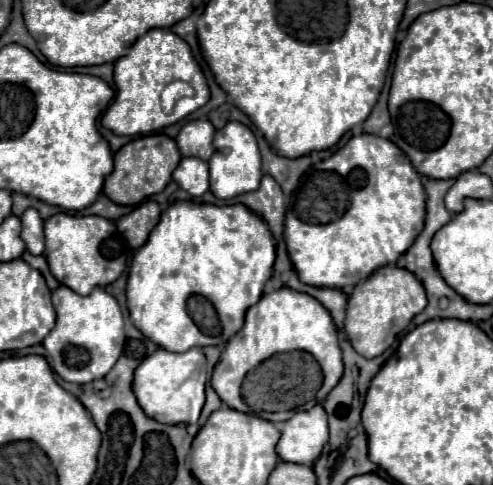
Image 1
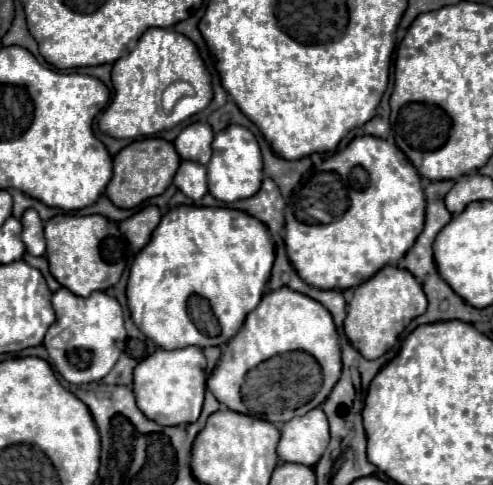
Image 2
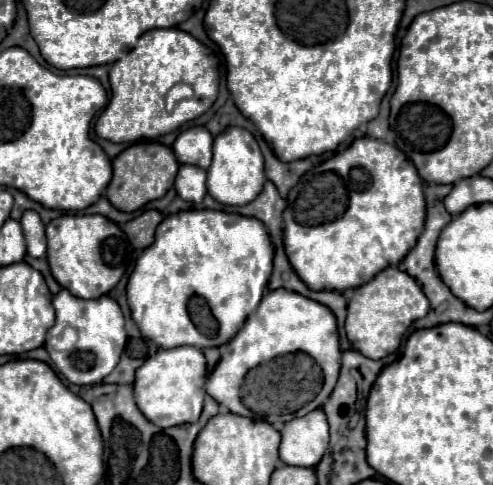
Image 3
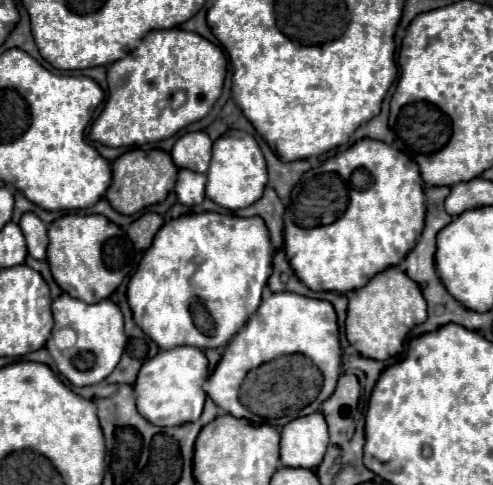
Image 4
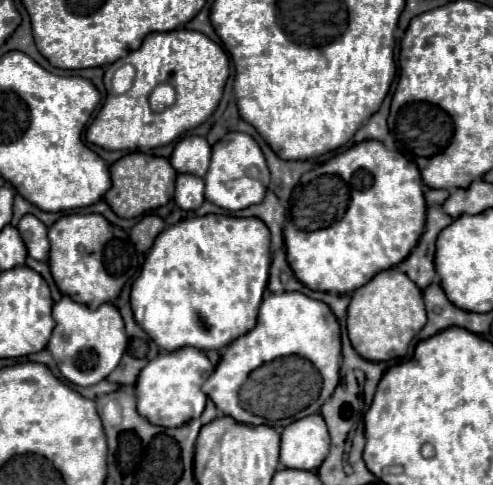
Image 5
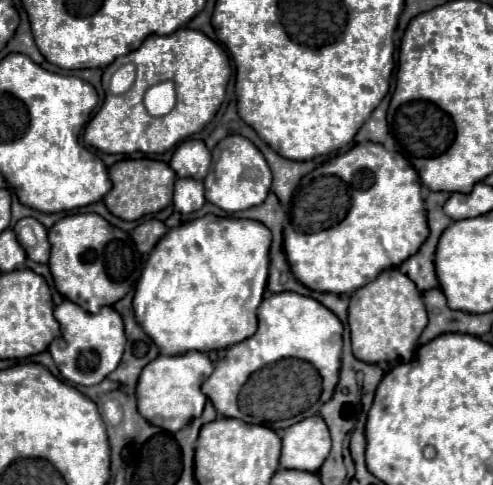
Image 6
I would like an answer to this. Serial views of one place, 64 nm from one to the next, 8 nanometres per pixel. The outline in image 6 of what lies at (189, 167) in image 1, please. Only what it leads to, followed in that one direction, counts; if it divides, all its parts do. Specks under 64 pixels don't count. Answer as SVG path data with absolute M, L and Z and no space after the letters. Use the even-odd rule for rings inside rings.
M178 178L174 184L174 208L180 214L196 212L204 206L204 184L192 178Z

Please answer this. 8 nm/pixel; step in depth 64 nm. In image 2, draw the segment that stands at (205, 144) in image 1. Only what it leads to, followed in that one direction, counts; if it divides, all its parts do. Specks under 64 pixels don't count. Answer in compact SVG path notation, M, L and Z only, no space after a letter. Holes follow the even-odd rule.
M194 122L186 126L174 140L174 148L182 160L196 160L198 164L208 164L212 156L214 132L204 122Z

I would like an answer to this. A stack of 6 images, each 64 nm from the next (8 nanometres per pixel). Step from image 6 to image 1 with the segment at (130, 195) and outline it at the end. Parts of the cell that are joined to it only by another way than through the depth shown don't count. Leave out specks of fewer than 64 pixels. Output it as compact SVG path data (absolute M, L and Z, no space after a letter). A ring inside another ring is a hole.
M150 134L136 138L114 154L114 170L104 182L104 194L116 204L136 206L166 188L180 158L182 156L176 142L164 134Z

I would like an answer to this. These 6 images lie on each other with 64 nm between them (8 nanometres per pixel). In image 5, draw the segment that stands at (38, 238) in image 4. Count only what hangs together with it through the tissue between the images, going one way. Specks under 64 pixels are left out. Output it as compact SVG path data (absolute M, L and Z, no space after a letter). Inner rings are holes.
M28 214L18 222L17 228L28 248L28 254L36 260L46 262L50 248L48 236L46 236L46 226L36 216Z

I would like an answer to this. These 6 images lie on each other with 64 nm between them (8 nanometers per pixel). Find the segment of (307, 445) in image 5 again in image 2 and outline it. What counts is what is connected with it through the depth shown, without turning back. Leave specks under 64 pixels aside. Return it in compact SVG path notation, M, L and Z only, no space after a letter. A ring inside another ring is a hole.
M322 408L292 418L282 428L278 456L282 462L314 466L328 446L328 420Z

